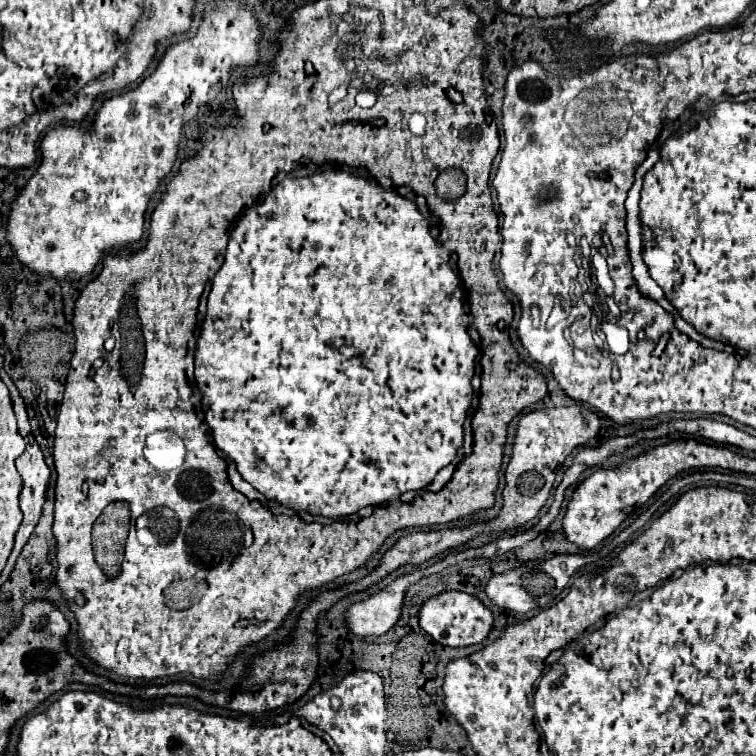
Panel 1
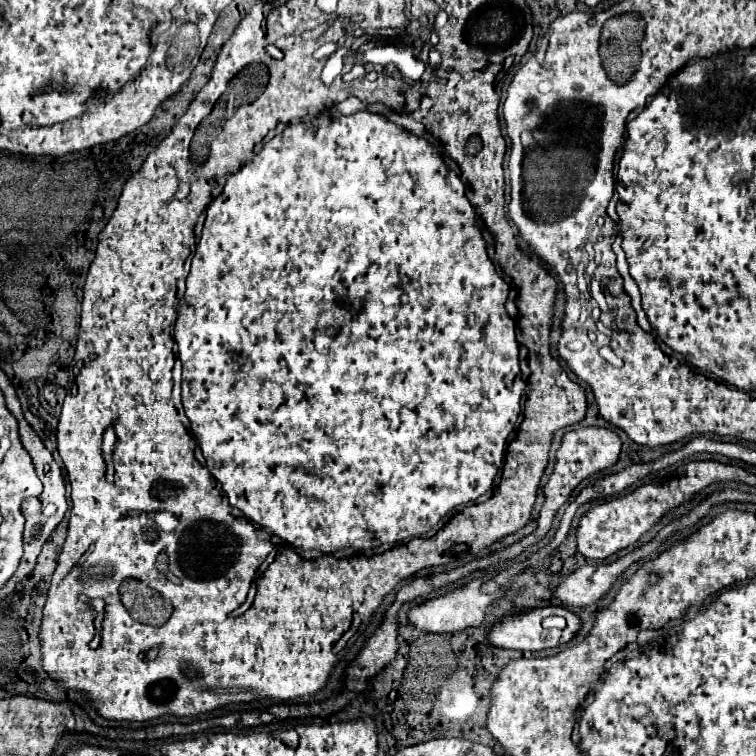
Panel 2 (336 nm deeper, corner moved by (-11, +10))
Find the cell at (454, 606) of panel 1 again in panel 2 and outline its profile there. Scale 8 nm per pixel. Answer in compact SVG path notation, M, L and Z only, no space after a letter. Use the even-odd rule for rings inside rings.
M548 606L548 608L536 608L536 610L528 610L524 614L516 614L516 616L508 616L504 618L502 622L496 622L494 628L490 630L488 634L488 640L494 644L494 646L500 646L500 648L510 648L510 650L546 650L546 648L556 648L556 646L562 646L562 644L568 644L576 632L582 628L582 620L570 612L568 608L564 606ZM546 616L562 616L566 620L566 628L558 630L558 628L544 628L542 626L542 620Z

